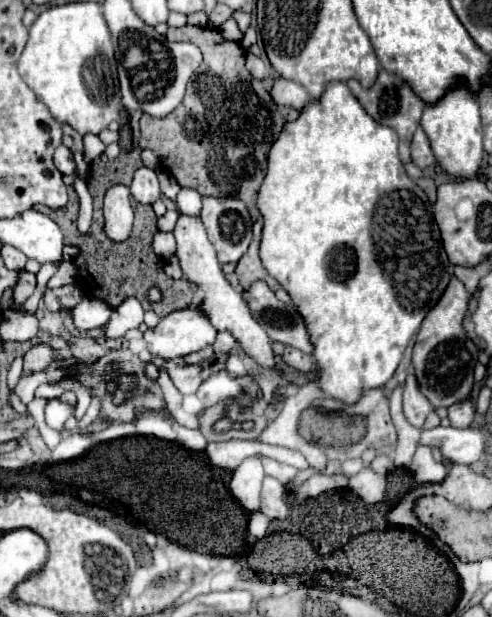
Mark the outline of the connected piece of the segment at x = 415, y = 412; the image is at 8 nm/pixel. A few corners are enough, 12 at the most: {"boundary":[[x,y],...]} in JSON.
{"boundary":[[416,376],[406,378],[404,416],[422,428],[432,406],[420,394]]}

